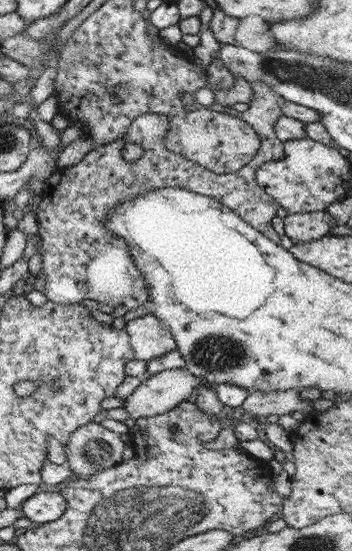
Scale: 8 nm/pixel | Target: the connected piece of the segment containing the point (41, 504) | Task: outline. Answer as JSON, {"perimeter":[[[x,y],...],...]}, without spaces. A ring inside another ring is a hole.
{"perimeter":[[[49,491],[33,494],[21,504],[23,516],[40,525],[58,520],[66,512],[67,506],[68,501],[64,496]]]}

